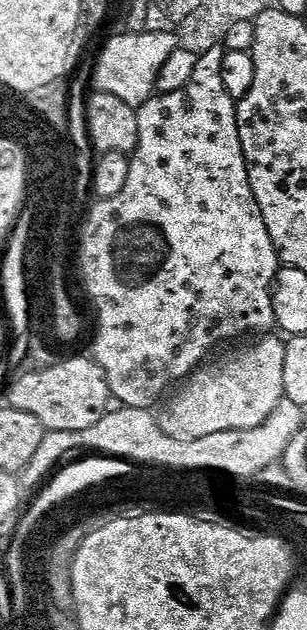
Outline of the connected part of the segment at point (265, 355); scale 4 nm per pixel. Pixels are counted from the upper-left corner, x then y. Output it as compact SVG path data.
M260 336L250 343L235 347L240 349L225 354L220 361L211 359L200 365L174 390L175 398L171 402L168 400L158 410L157 420L161 431L169 435L169 439L189 443L205 439L205 435L217 435L221 431L261 427L261 423L273 415L277 403L285 399L283 392L287 347L282 336L275 336Z

